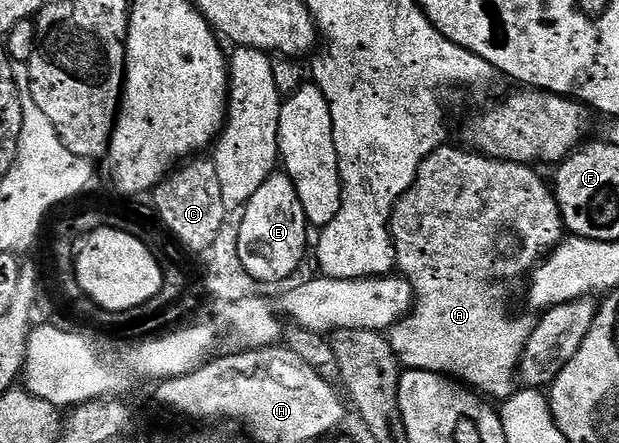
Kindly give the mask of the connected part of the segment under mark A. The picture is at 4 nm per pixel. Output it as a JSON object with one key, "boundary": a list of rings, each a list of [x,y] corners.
{"boundary":[[[443,146],[432,150],[432,154],[428,154],[428,158],[424,158],[424,162],[420,162],[414,184],[395,202],[394,212],[390,216],[390,237],[394,243],[394,262],[401,279],[407,280],[413,286],[416,299],[413,309],[388,329],[388,339],[399,365],[403,369],[416,372],[440,372],[443,376],[451,377],[469,386],[473,391],[491,401],[501,402],[514,395],[516,391],[518,360],[522,357],[522,351],[532,334],[536,320],[533,315],[531,317],[510,317],[506,313],[506,304],[502,301],[502,288],[498,284],[506,284],[509,280],[518,280],[521,276],[529,277],[543,259],[562,243],[564,225],[553,191],[548,187],[547,181],[545,184],[534,173],[537,171],[531,165],[517,164],[511,160],[494,160],[491,156],[483,156],[474,150],[461,152],[458,148],[450,147]]]}

